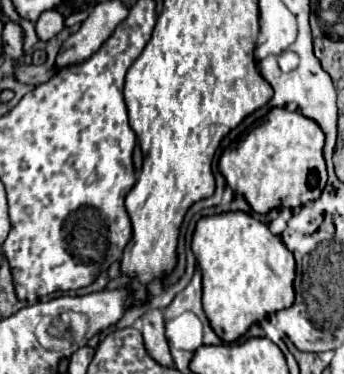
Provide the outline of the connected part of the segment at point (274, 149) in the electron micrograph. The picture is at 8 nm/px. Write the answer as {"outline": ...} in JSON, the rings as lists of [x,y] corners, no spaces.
{"outline":[[[273,107],[263,119],[255,121],[241,141],[223,149],[219,171],[227,185],[243,195],[257,213],[269,213],[275,207],[301,207],[315,201],[327,183],[323,143],[325,133],[313,119],[285,107]]]}

